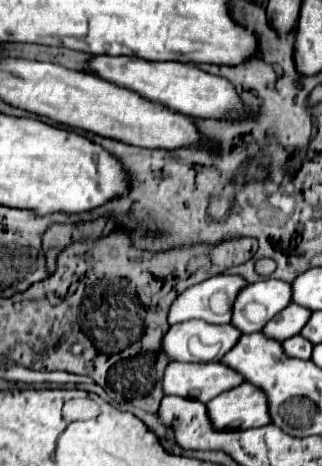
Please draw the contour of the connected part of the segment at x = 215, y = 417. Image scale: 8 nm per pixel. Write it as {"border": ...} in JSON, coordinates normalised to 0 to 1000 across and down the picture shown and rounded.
{"border":[[[767,820],[668,850],[637,871],[649,901],[674,923],[767,923],[842,910],[823,845]]]}

